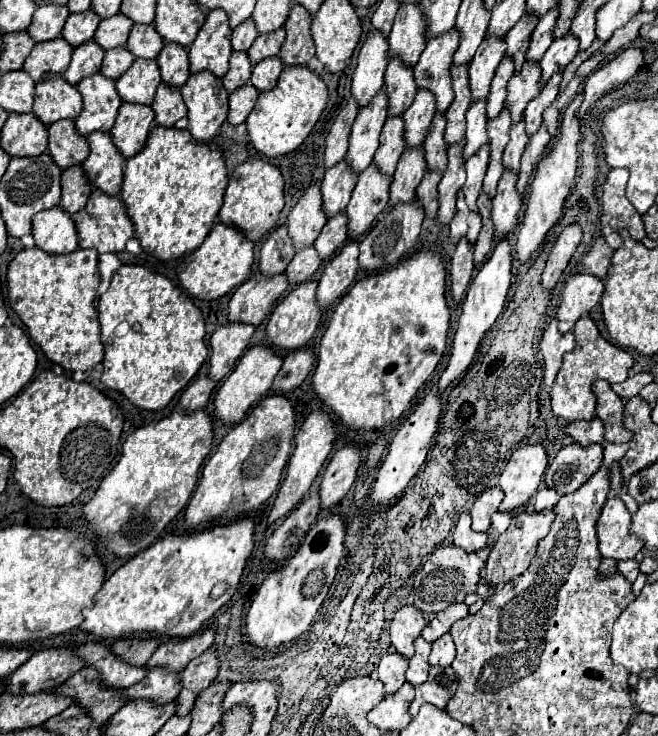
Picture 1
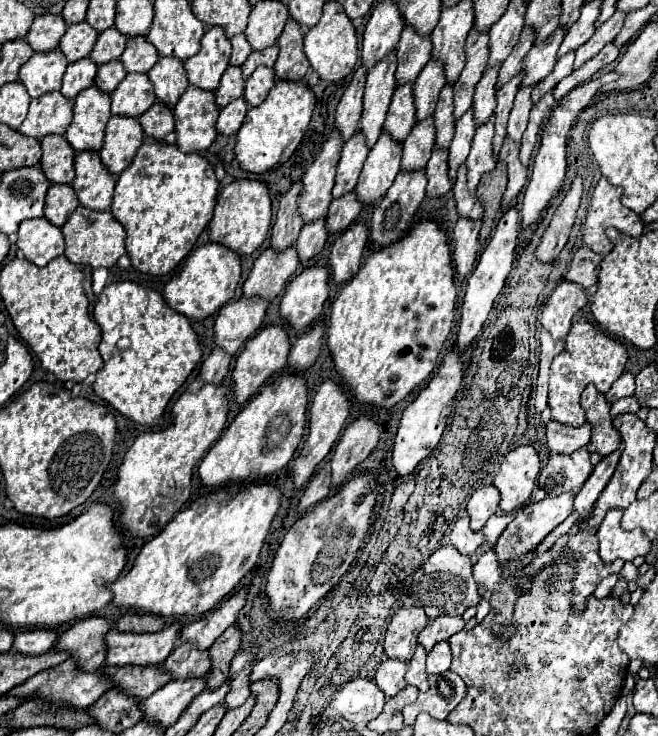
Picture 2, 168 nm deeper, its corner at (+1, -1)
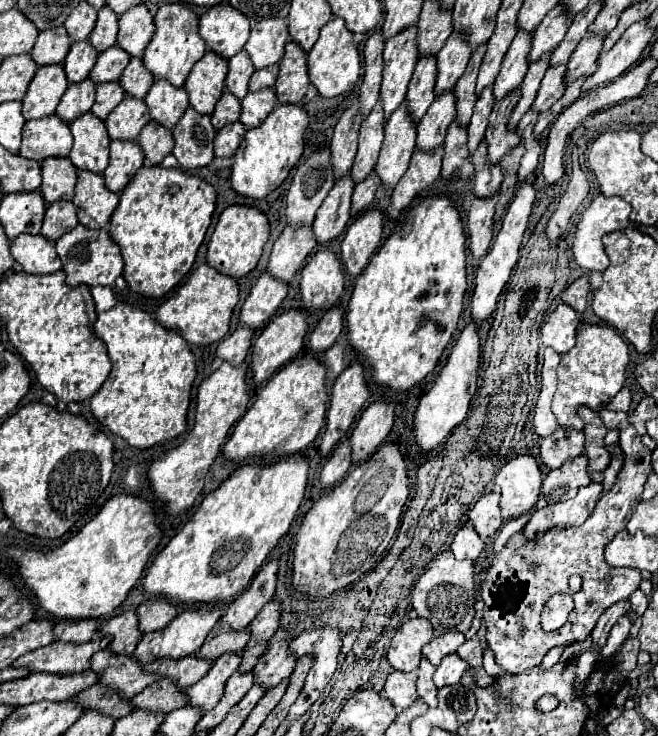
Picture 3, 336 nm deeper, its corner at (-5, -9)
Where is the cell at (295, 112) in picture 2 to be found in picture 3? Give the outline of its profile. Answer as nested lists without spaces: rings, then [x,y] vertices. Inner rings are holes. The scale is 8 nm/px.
[[[284,103],[276,107],[262,125],[252,127],[246,131],[242,145],[238,147],[234,155],[234,165],[232,165],[232,175],[230,183],[232,189],[252,197],[252,199],[262,199],[268,193],[272,193],[278,185],[284,183],[288,177],[290,169],[300,161],[302,151],[304,151],[304,135],[310,125],[308,113],[304,107],[294,105],[294,103]]]

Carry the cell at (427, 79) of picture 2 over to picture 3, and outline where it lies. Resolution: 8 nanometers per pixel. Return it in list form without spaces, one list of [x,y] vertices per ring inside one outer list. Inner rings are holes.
[[[448,37],[446,45],[438,51],[436,55],[436,87],[434,87],[434,95],[442,95],[454,89],[456,81],[460,79],[460,75],[464,73],[466,65],[470,59],[470,49],[466,49],[466,45],[462,45],[462,37]]]

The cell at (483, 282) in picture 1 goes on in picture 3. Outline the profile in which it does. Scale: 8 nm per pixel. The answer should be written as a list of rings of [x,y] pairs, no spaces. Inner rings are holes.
[[[526,183],[518,189],[514,201],[508,207],[508,213],[502,219],[502,229],[496,235],[490,251],[486,253],[486,257],[482,259],[482,263],[478,265],[476,271],[476,287],[474,287],[474,297],[472,297],[472,321],[476,327],[480,327],[482,323],[486,323],[490,319],[490,315],[496,311],[496,303],[498,297],[512,273],[512,267],[516,265],[518,257],[520,257],[520,245],[522,245],[522,237],[528,225],[528,217],[532,211],[532,203],[534,203],[534,189],[532,183]]]

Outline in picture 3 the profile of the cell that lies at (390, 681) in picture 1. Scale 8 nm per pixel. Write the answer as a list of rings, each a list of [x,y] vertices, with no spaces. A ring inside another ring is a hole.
[[[394,671],[388,675],[386,685],[384,685],[384,695],[396,705],[396,711],[402,711],[410,707],[418,693],[416,693],[416,673],[402,673]]]

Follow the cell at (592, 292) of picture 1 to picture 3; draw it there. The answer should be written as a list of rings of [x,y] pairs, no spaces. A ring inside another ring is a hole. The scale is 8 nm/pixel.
[[[560,303],[542,327],[542,343],[558,353],[566,353],[576,343],[578,323],[580,315],[568,303]]]

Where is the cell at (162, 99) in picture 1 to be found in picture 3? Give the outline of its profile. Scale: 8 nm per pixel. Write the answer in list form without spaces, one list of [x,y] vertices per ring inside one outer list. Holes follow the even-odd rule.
[[[150,121],[138,135],[138,143],[144,149],[144,155],[148,159],[148,163],[152,165],[160,165],[162,159],[172,153],[174,149],[174,135],[170,129],[156,125],[154,121]]]

